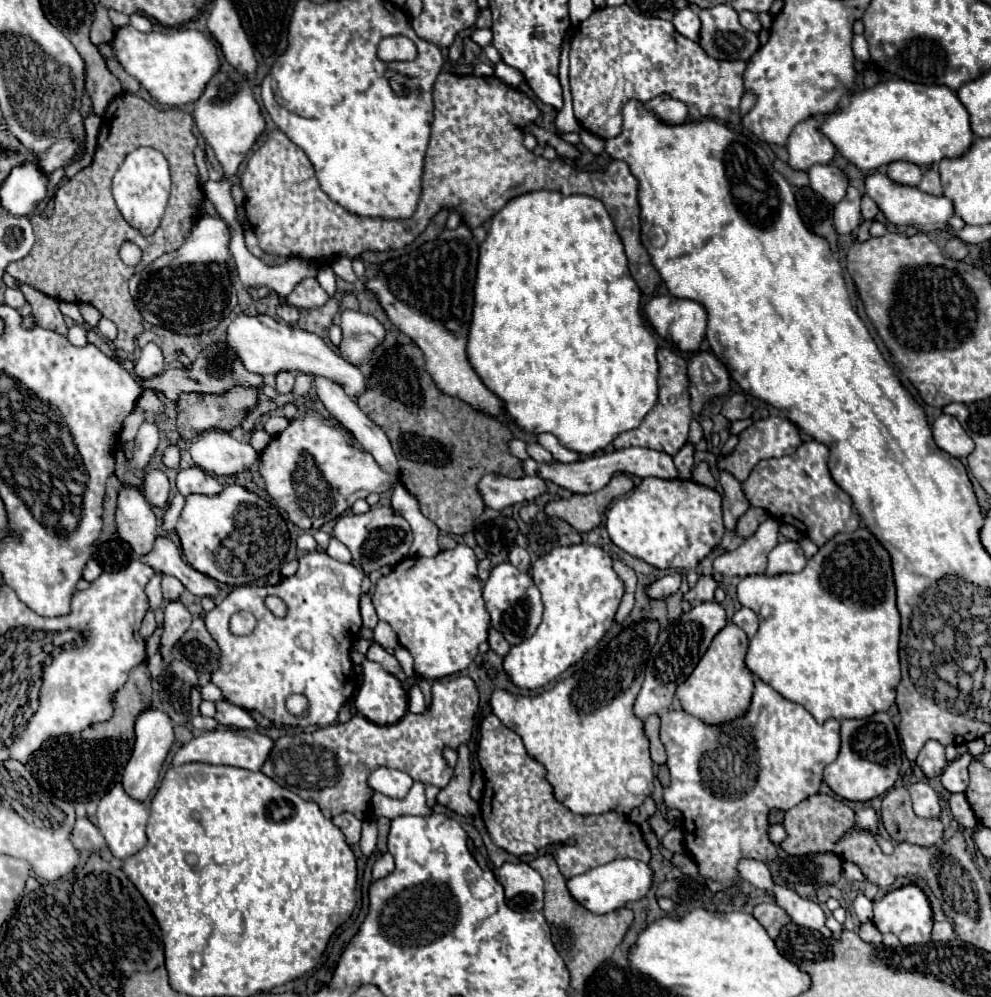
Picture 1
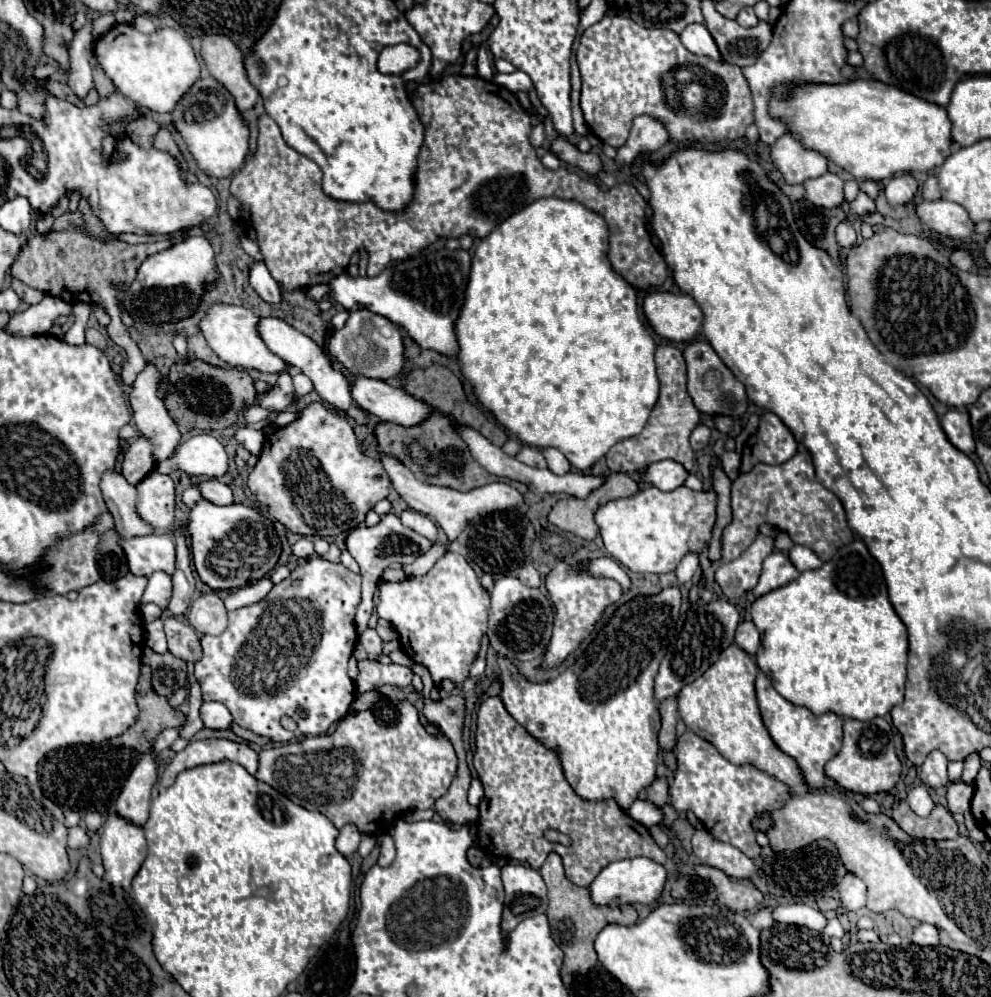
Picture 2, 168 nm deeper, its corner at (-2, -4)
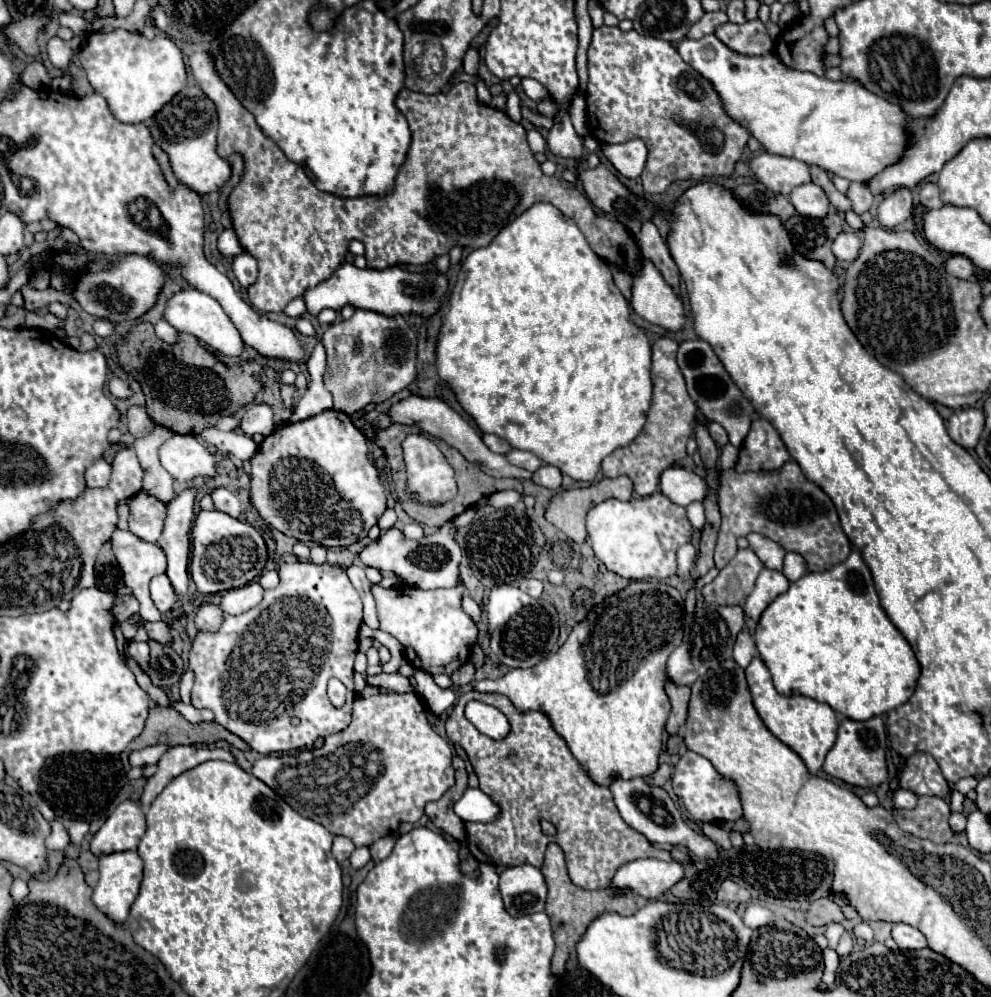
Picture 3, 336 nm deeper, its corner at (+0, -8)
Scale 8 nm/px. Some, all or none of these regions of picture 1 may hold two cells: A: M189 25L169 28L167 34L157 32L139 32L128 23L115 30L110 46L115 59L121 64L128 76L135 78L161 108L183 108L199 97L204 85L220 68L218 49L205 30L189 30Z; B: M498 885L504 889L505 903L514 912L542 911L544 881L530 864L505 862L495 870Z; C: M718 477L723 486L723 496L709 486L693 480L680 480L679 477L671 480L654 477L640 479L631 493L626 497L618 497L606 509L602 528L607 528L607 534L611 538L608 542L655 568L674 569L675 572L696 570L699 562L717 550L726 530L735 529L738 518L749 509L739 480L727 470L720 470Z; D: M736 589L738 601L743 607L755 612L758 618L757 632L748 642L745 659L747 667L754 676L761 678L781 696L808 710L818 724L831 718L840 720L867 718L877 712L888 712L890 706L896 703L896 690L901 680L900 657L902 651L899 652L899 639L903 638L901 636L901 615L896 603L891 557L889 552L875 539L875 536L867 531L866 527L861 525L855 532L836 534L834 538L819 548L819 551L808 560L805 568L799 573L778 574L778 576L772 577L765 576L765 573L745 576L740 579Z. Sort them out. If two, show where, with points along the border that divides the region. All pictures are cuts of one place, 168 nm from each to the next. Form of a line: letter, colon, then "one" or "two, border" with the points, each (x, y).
A: one
B: one
C: two, border (722, 496), (720, 503), (721, 516), (726, 529)
D: one

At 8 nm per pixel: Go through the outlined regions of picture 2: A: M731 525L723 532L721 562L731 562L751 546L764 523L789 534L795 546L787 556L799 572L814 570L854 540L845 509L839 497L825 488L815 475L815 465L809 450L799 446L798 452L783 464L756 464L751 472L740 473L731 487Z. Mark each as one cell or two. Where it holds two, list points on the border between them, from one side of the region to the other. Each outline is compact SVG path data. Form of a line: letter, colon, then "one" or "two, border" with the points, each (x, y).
A: two, border (795, 544), (806, 545), (823, 563)

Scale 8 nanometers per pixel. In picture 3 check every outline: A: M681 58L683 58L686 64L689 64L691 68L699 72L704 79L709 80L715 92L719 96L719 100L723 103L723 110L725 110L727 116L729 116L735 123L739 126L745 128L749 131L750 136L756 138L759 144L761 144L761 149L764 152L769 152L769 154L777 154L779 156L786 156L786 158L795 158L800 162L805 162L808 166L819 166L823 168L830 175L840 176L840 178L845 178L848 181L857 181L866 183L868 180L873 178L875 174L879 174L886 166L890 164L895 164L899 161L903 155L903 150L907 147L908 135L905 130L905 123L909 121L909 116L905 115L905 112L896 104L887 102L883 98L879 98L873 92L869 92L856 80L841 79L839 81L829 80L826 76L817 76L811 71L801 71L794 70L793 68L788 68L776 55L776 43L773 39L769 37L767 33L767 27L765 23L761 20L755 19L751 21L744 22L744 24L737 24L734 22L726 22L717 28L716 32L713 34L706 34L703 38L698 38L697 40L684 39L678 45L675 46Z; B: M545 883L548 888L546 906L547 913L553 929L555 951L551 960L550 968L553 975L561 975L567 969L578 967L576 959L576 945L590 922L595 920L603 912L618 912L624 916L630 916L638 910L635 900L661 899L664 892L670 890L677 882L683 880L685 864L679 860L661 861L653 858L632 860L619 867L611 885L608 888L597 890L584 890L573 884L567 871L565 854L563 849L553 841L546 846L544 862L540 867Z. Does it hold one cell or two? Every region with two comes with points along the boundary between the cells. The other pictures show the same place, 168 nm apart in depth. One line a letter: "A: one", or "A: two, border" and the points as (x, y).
A: two, border (713, 33), (726, 45), (739, 53), (761, 55), (767, 51), (774, 50)
B: two, border (611, 885), (619, 888), (628, 888), (637, 898)

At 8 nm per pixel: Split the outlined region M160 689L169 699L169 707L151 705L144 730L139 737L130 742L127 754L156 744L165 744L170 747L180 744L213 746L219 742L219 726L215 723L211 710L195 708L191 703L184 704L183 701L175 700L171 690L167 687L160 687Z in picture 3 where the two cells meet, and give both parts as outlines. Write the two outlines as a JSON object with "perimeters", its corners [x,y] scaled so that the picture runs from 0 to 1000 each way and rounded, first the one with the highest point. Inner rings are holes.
{"perimeters":[[[[161,689],[161,691],[166,694],[169,701],[171,701],[171,709],[179,712],[191,724],[195,726],[216,724],[216,716],[213,712],[197,710],[193,705],[186,706],[185,703],[177,702],[175,696],[173,696],[173,692],[169,689]]],[[[152,707],[144,734],[131,744],[130,754],[166,746],[172,749],[182,746],[215,748],[221,744],[221,728],[216,724],[195,726],[174,709]]]]}

